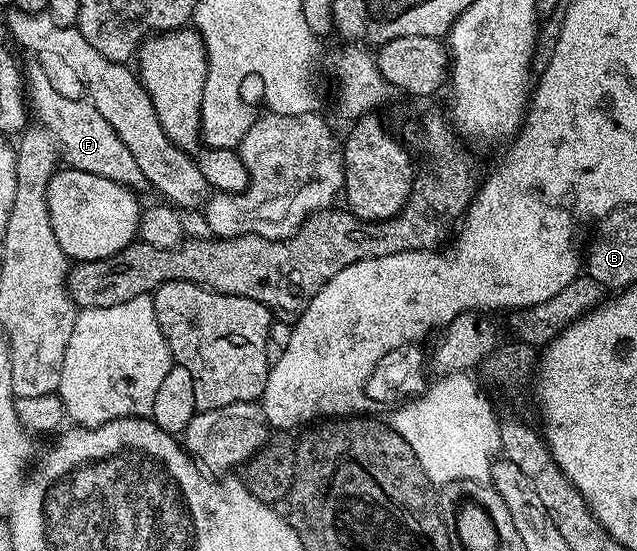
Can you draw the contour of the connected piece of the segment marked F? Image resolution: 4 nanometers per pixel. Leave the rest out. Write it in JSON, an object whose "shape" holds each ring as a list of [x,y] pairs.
{"shape":[[[30,60],[22,70],[26,85],[26,96],[31,111],[45,127],[42,127],[54,140],[59,155],[73,170],[80,170],[96,177],[110,179],[111,182],[129,189],[138,190],[145,185],[144,174],[136,164],[134,154],[122,142],[108,120],[100,114],[93,101],[68,99],[52,89],[44,68],[37,60]]]}

